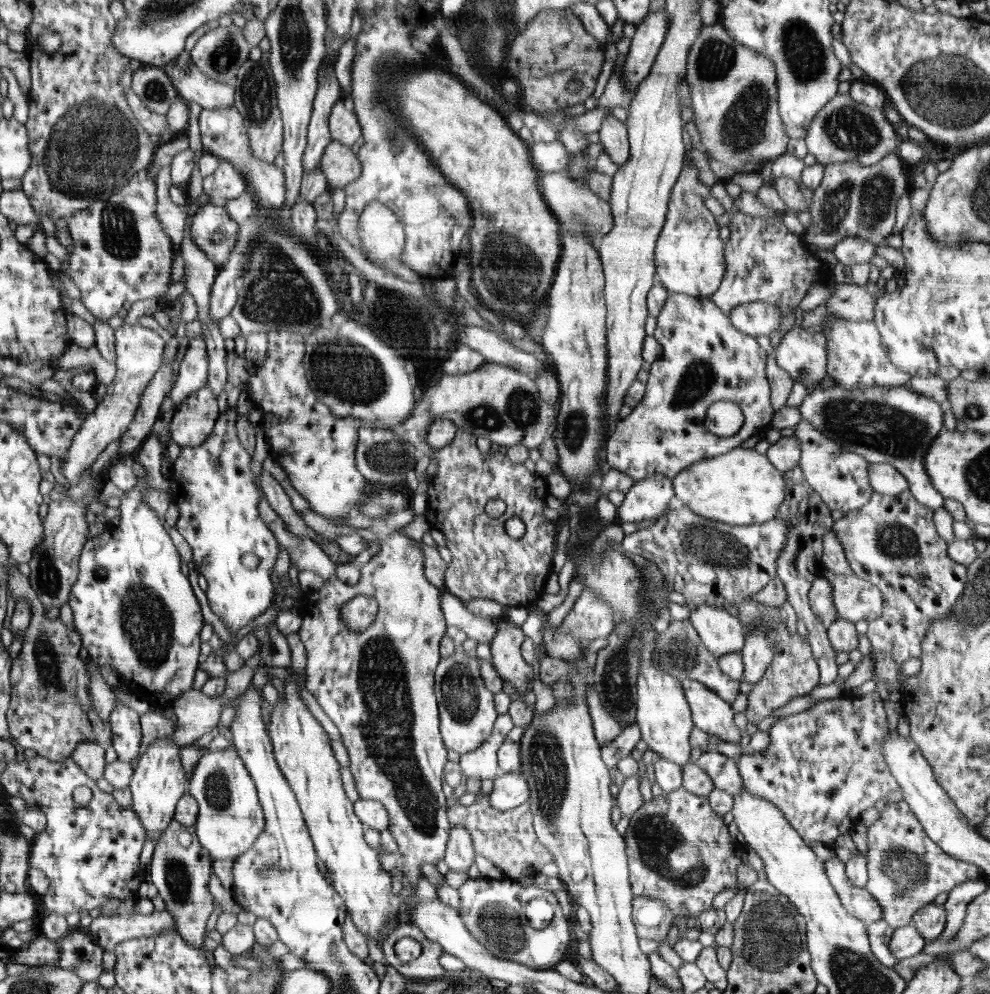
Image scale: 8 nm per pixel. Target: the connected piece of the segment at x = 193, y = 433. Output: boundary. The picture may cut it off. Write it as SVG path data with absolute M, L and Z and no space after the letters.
M206 383L193 392L175 410L169 422L169 431L174 443L182 448L198 448L214 431L218 418L216 392Z

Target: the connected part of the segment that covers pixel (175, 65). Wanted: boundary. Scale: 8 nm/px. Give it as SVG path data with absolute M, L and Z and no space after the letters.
M188 50L162 68L185 102L195 102L203 110L220 110L235 105L233 83L221 83L200 71Z

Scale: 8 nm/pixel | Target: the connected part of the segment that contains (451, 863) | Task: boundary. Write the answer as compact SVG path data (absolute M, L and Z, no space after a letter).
M451 827L445 848L445 863L454 872L468 872L476 856L470 833L464 827Z

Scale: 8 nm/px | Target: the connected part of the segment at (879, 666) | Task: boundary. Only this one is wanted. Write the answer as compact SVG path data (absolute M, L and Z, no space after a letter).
M909 490L900 492L898 496L874 492L866 506L846 513L833 525L833 532L841 543L852 573L874 584L882 592L883 609L877 619L869 621L867 637L872 646L875 674L885 680L890 692L904 688L908 676L901 673L900 666L910 658L920 658L928 627L951 613L956 601L962 597L968 580L967 567L948 556L948 543L938 535L933 516L934 511L922 507Z

